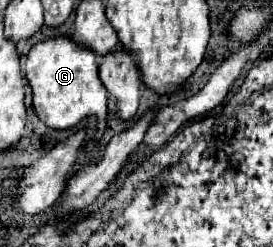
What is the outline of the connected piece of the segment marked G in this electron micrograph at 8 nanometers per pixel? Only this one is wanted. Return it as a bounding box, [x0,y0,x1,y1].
[27,37,107,141]

